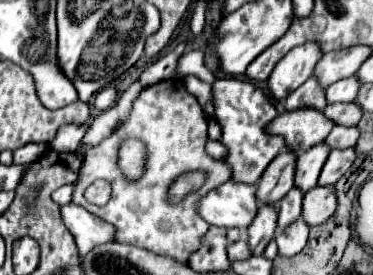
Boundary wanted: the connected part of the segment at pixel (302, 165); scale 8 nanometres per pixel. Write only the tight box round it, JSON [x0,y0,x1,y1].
[295,142,331,192]

